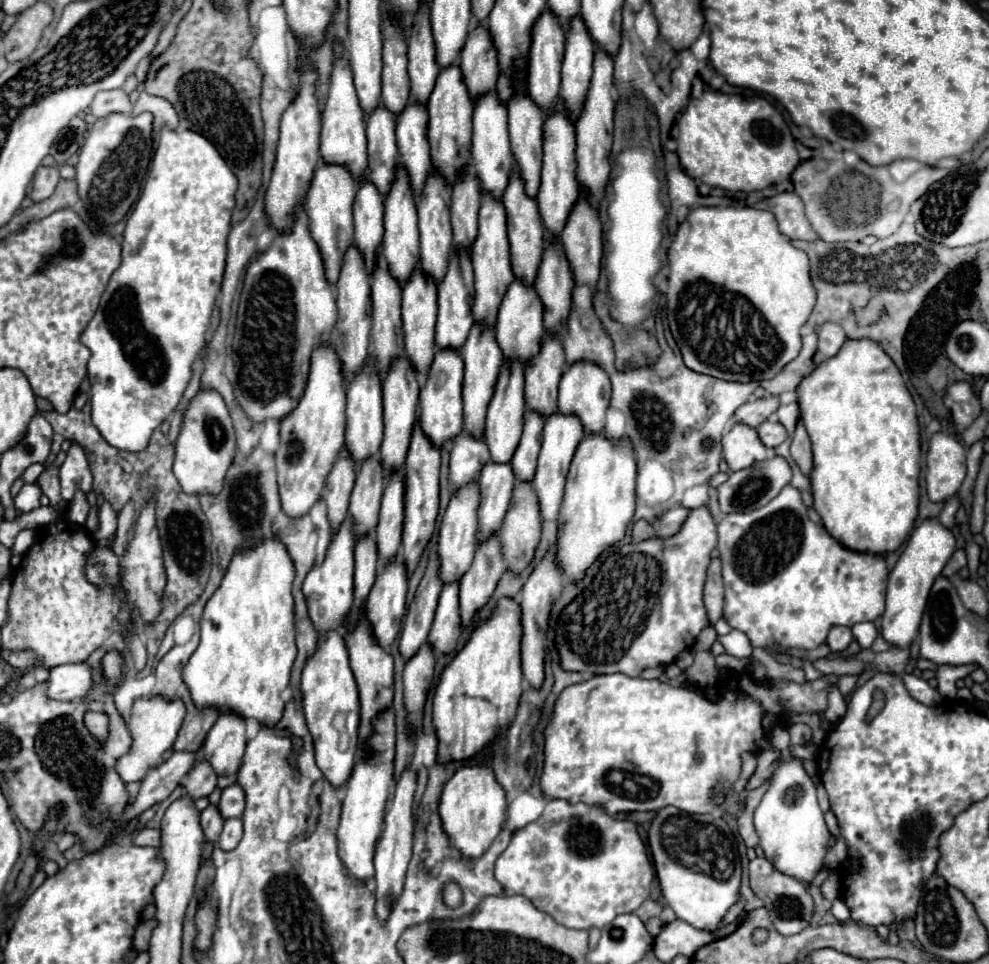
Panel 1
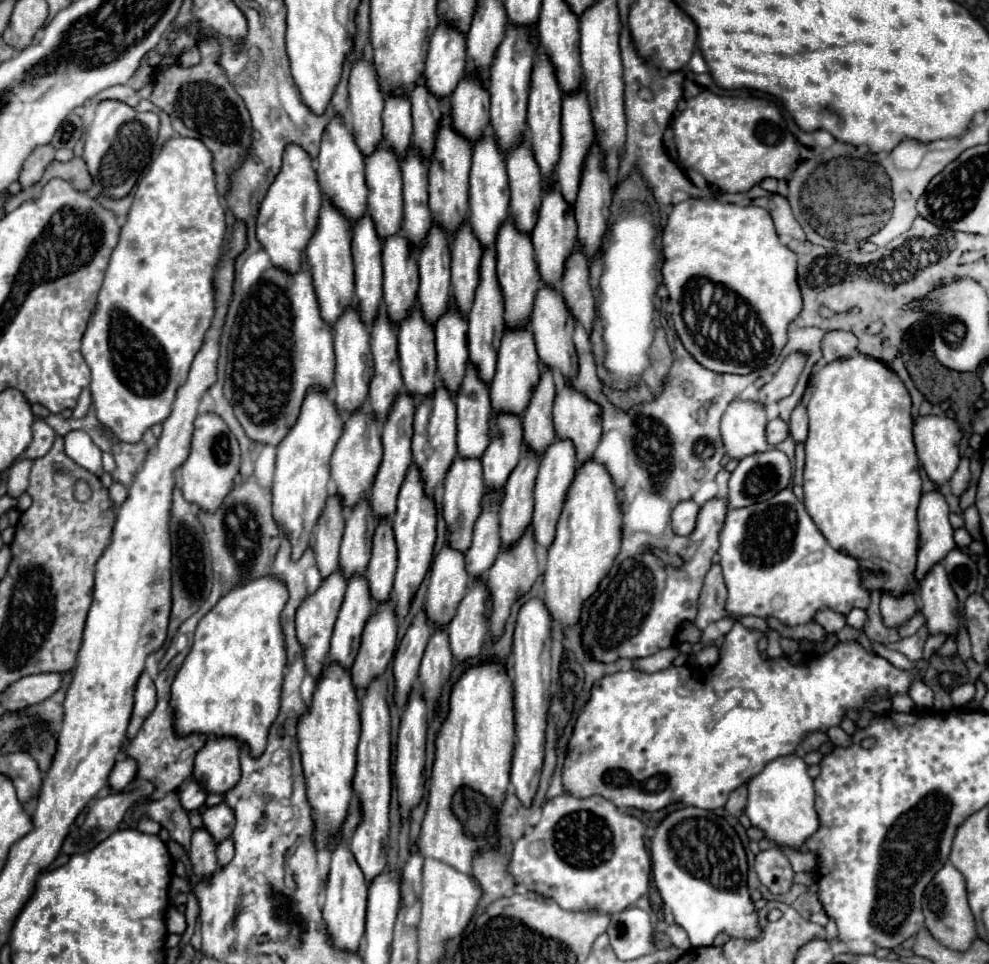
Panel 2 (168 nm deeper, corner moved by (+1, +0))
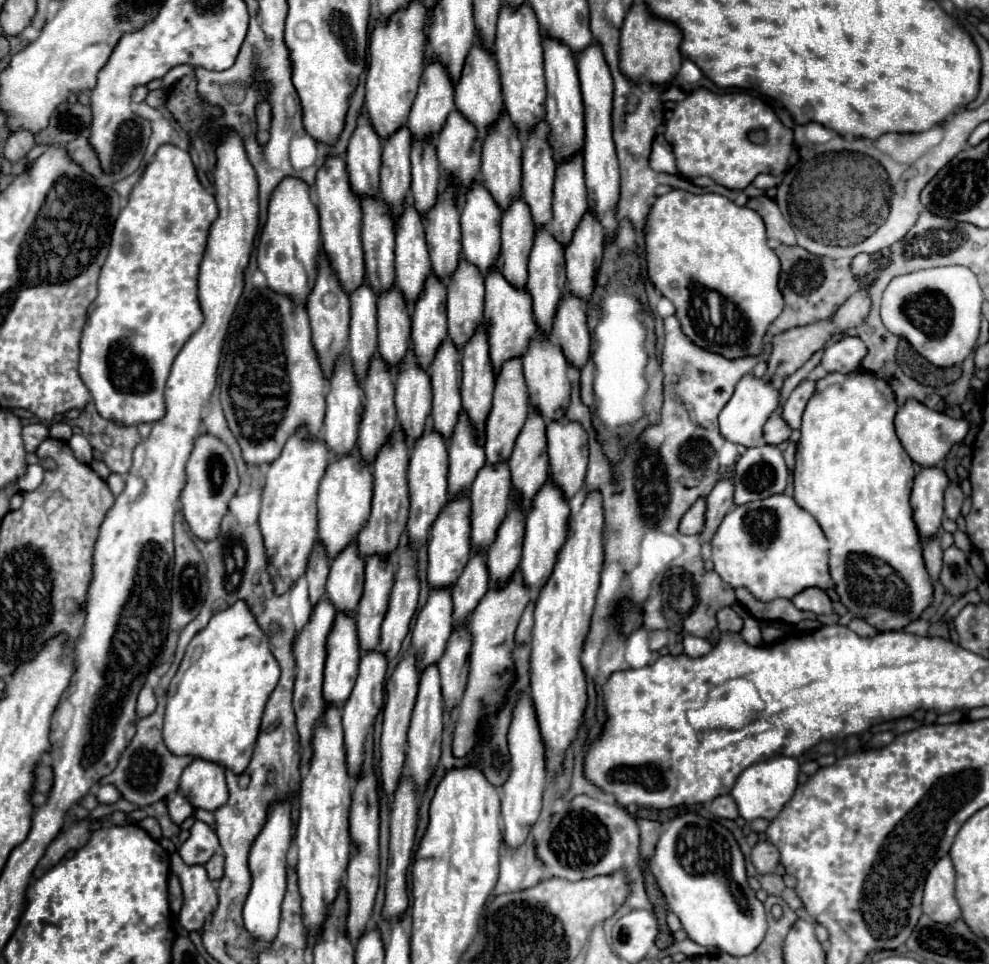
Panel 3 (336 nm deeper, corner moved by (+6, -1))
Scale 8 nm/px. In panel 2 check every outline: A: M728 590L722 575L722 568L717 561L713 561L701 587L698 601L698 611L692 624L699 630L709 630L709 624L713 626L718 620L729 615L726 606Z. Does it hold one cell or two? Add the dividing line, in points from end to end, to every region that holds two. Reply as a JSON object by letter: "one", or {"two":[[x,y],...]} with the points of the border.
{"A":"one"}

